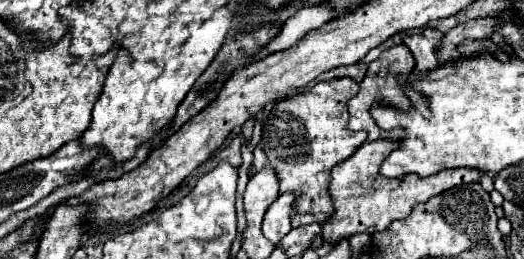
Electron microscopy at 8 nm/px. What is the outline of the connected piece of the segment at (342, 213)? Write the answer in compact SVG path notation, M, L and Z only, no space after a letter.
M381 139L381 141L367 141L363 143L349 159L335 165L331 171L329 195L333 201L333 215L323 223L323 239L329 243L339 243L355 233L375 233L383 231L395 219L405 219L417 203L425 203L431 197L443 193L445 189L465 185L471 181L479 181L479 171L475 169L445 169L429 177L415 177L407 174L399 179L385 179L379 177L379 165L385 157L397 149L397 141Z

